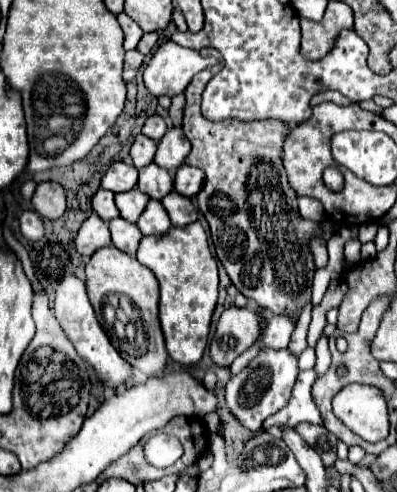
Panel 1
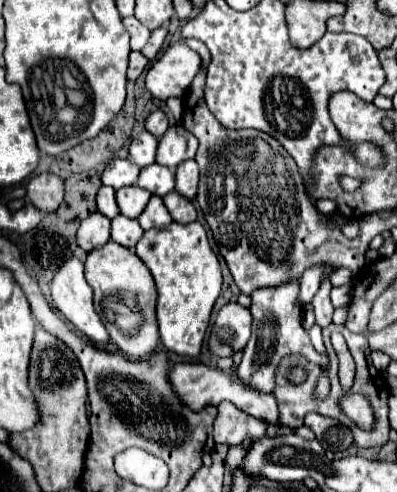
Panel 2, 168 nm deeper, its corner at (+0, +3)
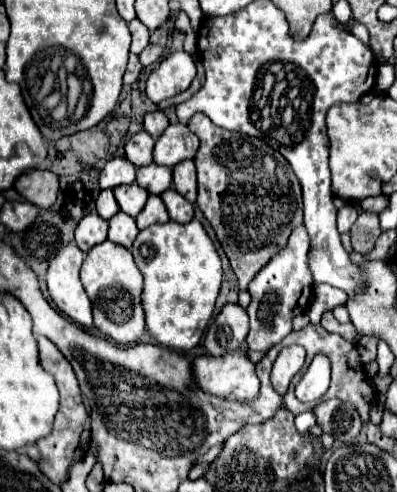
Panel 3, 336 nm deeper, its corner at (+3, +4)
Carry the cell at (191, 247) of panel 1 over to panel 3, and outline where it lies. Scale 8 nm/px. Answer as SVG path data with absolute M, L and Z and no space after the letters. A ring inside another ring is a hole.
M170 220L142 230L130 252L144 276L142 308L148 332L158 344L172 350L184 352L194 348L208 328L222 282L222 264L214 242L198 220L188 224Z

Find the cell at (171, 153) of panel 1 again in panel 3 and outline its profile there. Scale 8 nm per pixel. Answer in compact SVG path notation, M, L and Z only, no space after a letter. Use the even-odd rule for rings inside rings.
M174 124L164 130L164 134L156 140L154 146L154 162L174 168L182 160L190 160L196 156L200 140L194 132L184 124Z

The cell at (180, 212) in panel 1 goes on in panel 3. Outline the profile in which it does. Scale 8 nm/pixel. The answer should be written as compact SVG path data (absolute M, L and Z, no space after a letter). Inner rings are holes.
M168 188L164 194L160 194L166 208L168 208L168 214L170 214L170 220L174 222L180 222L180 224L186 224L194 218L194 206L184 198L180 196L174 188Z

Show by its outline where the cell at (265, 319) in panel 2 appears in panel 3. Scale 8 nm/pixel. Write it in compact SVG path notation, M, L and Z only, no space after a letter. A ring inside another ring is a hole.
M296 226L286 242L284 248L280 248L272 260L256 274L256 278L250 282L250 296L252 302L246 308L250 316L250 334L246 338L250 350L270 350L274 344L278 344L284 334L290 334L292 330L292 318L302 312L300 302L310 302L312 294L312 272L308 270L308 254L310 254L310 238L308 232L302 226Z

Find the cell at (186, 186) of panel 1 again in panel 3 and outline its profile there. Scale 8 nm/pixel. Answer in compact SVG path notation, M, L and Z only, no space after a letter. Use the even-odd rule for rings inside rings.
M184 160L176 168L172 168L172 172L174 172L174 188L190 202L196 202L196 168L194 168L194 162Z

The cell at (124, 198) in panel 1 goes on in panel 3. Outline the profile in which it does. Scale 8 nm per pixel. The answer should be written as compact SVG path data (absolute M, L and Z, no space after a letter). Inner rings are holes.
M134 182L134 184L128 184L128 186L116 186L114 188L114 196L116 196L122 212L126 212L128 216L136 216L144 208L144 204L146 204L148 190L140 188Z

